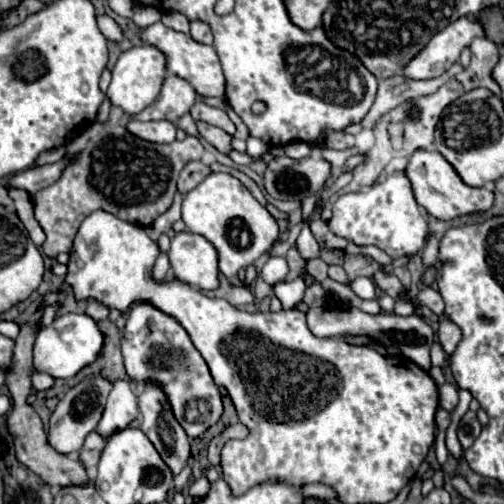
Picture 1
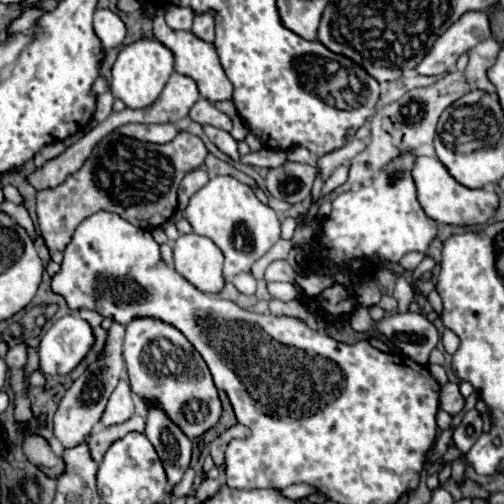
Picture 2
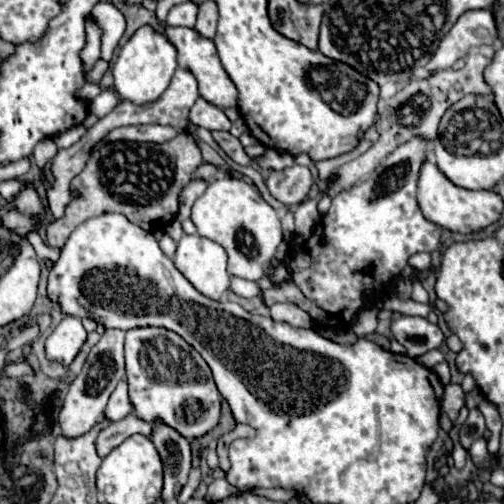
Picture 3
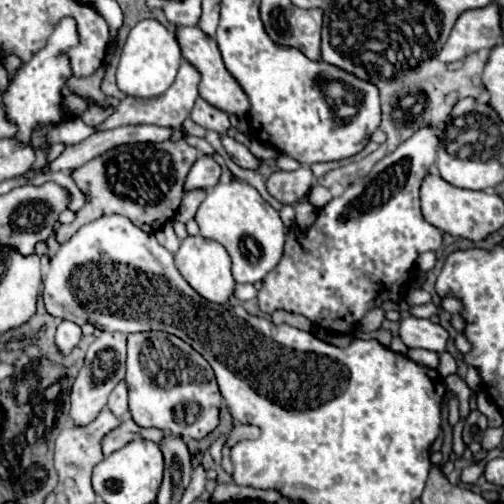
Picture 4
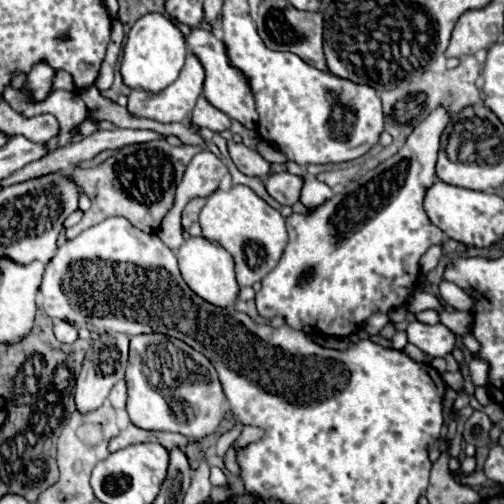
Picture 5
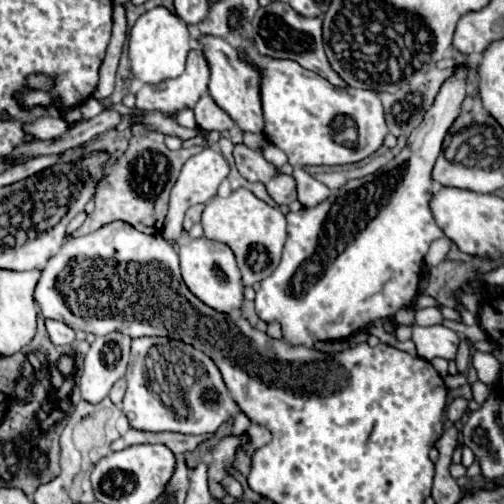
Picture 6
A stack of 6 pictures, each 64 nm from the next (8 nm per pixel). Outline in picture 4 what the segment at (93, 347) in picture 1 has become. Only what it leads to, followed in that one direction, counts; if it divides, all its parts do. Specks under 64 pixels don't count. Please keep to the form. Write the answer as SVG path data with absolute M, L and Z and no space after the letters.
M62 320L60 326L56 328L56 344L58 344L58 348L64 350L64 352L72 350L72 348L80 342L80 338L82 338L82 330L80 330L80 326L74 324L74 322Z

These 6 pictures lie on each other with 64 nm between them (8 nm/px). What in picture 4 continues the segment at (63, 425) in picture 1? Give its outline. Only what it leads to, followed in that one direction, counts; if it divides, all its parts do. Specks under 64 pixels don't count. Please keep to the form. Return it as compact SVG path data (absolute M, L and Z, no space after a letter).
M102 332L94 340L94 344L88 348L84 366L72 386L70 416L72 416L74 424L84 426L98 416L98 412L106 406L106 400L108 400L108 394L112 392L112 388L124 378L124 372L126 372L126 334Z

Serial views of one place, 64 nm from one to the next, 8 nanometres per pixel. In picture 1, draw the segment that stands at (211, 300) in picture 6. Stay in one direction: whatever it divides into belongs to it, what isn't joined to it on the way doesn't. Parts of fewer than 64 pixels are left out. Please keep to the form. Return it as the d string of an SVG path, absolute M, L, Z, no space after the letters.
M180 232L172 238L170 264L174 276L200 290L216 290L220 286L218 252L212 242L192 232Z

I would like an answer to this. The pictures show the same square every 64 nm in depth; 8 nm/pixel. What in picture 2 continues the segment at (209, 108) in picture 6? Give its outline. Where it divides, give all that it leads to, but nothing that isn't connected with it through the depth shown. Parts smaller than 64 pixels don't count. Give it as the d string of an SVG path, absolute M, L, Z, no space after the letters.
M200 98L192 108L190 108L190 114L188 114L194 122L198 122L198 124L202 124L202 126L206 126L206 124L210 124L210 126L214 126L214 128L222 128L222 130L232 130L232 122L230 122L230 118L224 114L224 112L220 112L212 102L208 102L206 98Z

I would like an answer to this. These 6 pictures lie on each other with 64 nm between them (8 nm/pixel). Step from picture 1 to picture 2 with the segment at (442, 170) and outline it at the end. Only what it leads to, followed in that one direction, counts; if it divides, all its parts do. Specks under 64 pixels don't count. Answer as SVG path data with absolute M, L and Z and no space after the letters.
M418 156L414 170L412 170L412 176L416 182L416 190L418 190L418 202L424 208L426 216L432 218L434 222L450 224L450 226L476 226L476 224L488 222L500 206L496 192L470 190L462 184L456 184L456 180L448 174L448 170L440 164L438 158Z

